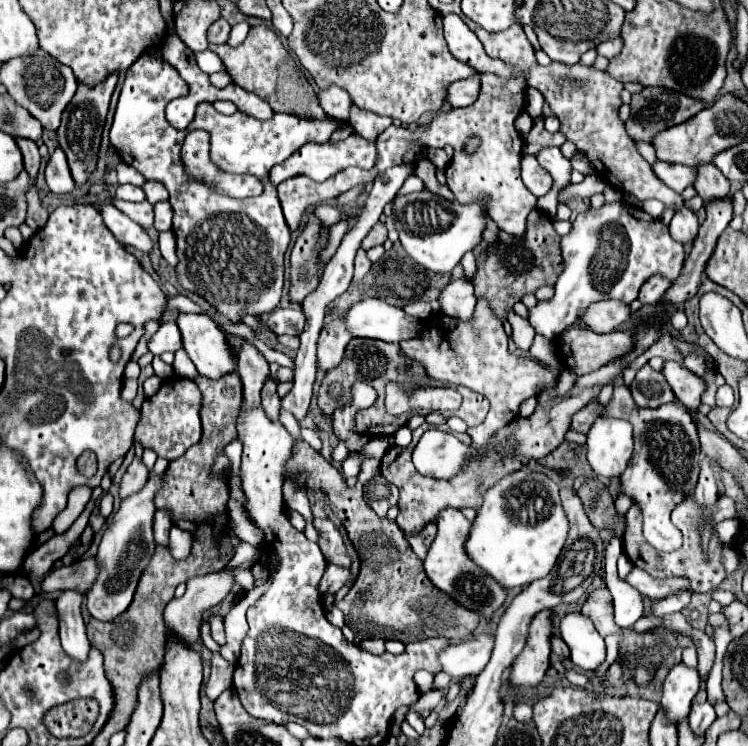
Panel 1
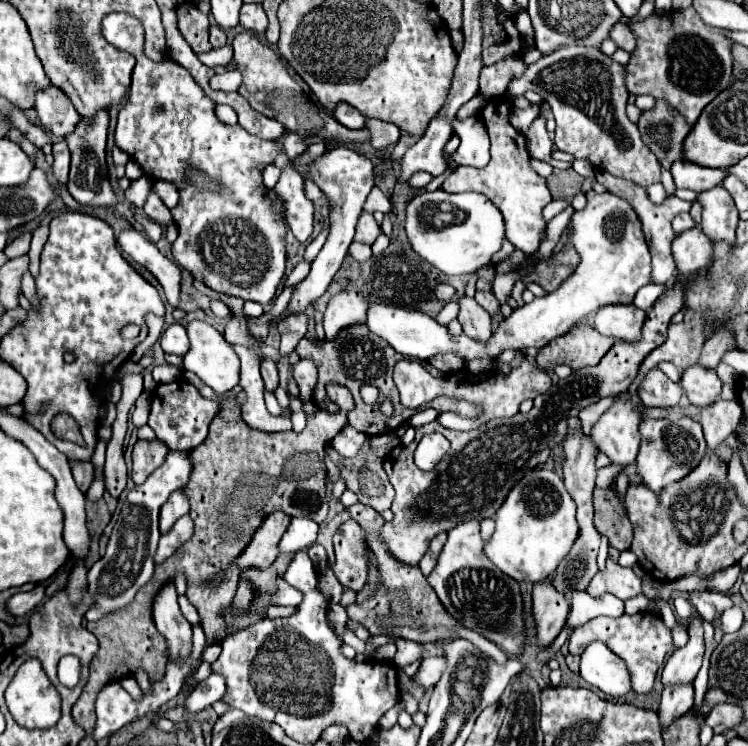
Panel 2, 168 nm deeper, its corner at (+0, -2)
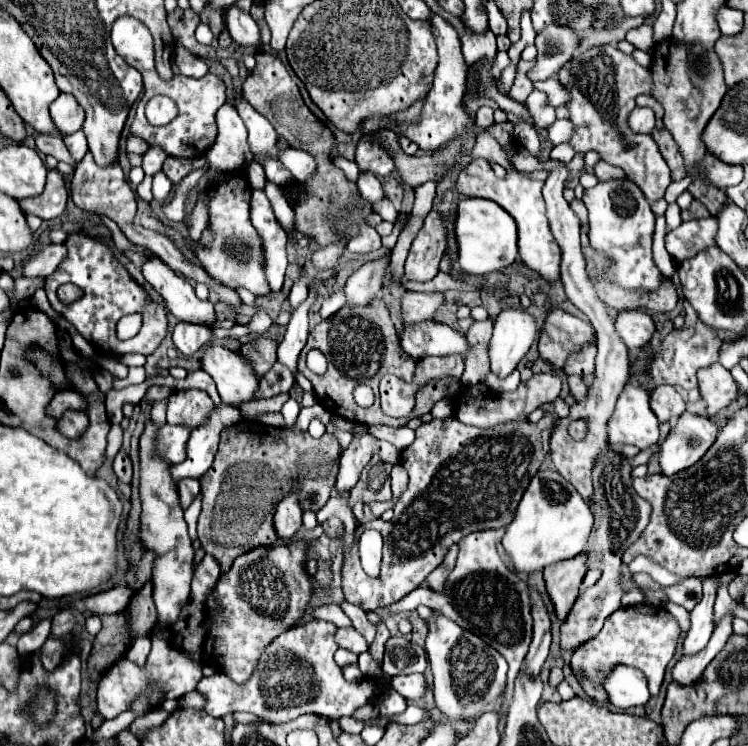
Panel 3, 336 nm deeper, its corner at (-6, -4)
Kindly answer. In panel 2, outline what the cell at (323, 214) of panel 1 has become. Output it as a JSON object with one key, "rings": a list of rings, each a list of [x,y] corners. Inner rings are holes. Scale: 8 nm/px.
{"rings":[[[302,261],[302,263],[298,263],[296,267],[294,267],[294,271],[286,277],[286,281],[284,281],[284,287],[294,287],[294,285],[298,285],[306,275],[308,275],[308,271],[310,271],[310,265],[306,263],[306,261]]]}

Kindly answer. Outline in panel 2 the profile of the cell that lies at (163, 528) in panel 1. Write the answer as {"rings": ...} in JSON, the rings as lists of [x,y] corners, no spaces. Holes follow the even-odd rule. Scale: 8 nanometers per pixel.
{"rings":[[[184,489],[174,491],[168,501],[160,507],[160,533],[168,533],[170,527],[176,523],[176,519],[180,519],[182,515],[186,515],[190,511],[190,503],[188,497],[184,495]]]}

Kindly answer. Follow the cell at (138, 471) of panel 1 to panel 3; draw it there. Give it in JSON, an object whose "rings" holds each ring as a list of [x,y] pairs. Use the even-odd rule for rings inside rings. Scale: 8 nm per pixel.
{"rings":[[[164,425],[156,433],[156,457],[170,465],[180,463],[186,457],[186,437],[190,437],[190,429]]]}

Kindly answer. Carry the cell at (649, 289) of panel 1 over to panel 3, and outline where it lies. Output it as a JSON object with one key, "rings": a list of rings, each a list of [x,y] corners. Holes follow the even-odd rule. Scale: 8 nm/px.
{"rings":[[[598,161],[598,165],[594,167],[594,171],[596,171],[596,177],[598,177],[600,181],[610,181],[610,179],[626,179],[626,173],[624,173],[622,169],[612,167],[612,165],[608,165],[606,161]]]}

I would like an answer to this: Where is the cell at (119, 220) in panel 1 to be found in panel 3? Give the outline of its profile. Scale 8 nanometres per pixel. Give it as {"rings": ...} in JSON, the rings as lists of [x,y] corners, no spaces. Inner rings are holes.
{"rings":[[[146,257],[142,265],[144,279],[164,297],[166,309],[180,321],[214,321],[214,305],[200,301],[186,277],[172,271],[160,257]]]}

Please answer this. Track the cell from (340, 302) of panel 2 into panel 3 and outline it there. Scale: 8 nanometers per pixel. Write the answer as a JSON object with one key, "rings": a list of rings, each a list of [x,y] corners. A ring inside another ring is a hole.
{"rings":[[[386,259],[370,261],[362,265],[358,271],[354,271],[344,287],[346,305],[350,307],[370,305],[378,297],[384,271],[386,271]]]}

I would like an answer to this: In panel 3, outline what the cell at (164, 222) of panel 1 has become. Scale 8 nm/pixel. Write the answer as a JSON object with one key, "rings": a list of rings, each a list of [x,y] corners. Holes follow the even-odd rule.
{"rings":[[[158,171],[158,173],[154,175],[154,183],[152,183],[154,201],[164,203],[164,201],[170,197],[170,191],[172,191],[172,181],[166,177],[164,171]]]}

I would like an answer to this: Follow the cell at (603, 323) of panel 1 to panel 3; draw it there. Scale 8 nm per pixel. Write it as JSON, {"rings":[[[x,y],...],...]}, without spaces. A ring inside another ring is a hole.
{"rings":[[[640,309],[638,311],[620,311],[614,321],[614,327],[630,351],[642,349],[644,345],[648,345],[650,337],[656,331],[652,317]]]}

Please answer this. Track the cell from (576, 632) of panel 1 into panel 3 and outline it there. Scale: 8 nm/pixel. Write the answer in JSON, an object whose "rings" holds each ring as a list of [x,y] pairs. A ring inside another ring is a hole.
{"rings":[[[614,665],[614,669],[610,669],[608,677],[604,679],[602,687],[608,695],[608,701],[616,709],[646,705],[646,701],[650,699],[644,673],[628,665]]]}

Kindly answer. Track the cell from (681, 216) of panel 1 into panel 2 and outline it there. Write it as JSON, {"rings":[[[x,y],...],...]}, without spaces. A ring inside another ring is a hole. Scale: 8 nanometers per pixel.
{"rings":[[[700,227],[676,235],[672,243],[674,261],[680,275],[692,277],[696,271],[708,271],[714,263],[714,243]]]}

